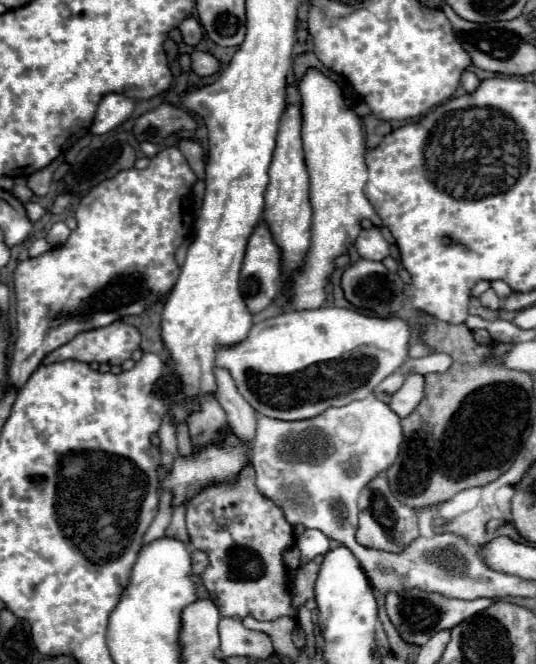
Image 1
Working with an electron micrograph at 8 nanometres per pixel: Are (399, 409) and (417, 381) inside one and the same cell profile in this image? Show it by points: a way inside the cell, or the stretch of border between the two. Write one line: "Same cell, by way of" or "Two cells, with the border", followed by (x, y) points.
Same cell, by way of (405, 408)

